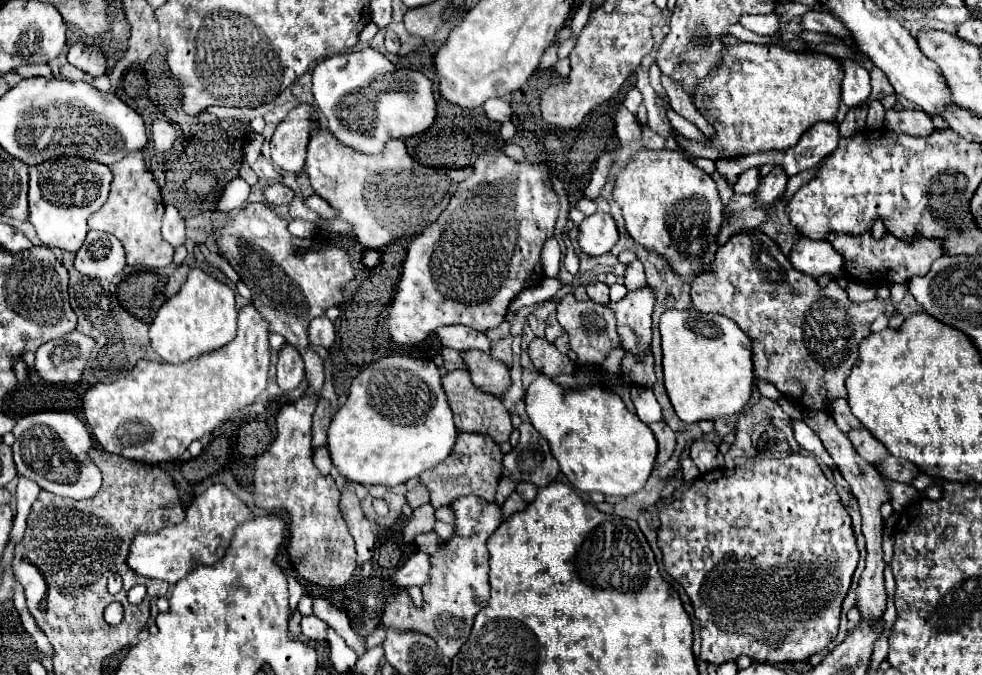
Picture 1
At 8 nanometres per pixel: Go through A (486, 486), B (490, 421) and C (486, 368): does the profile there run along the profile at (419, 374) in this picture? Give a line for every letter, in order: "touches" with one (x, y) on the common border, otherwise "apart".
A: touches (444, 458)
B: touches (448, 403)
C: apart

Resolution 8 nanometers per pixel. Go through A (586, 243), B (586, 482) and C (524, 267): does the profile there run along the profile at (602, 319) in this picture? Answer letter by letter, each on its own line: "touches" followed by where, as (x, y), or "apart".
A: apart
B: touches (575, 387)
C: apart

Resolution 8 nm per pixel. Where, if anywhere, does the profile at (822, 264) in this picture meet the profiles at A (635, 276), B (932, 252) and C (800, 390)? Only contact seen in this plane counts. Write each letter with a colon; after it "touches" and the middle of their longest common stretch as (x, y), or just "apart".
A: apart
B: touches (839, 254)
C: touches (798, 270)

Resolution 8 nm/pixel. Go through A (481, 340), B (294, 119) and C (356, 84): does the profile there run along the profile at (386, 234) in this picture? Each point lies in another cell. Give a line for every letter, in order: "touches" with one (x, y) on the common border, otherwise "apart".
A: apart
B: touches (307, 145)
C: touches (353, 145)

